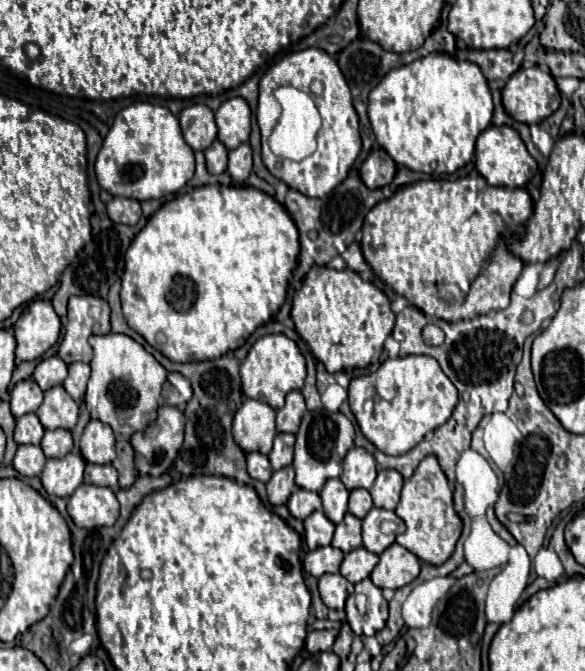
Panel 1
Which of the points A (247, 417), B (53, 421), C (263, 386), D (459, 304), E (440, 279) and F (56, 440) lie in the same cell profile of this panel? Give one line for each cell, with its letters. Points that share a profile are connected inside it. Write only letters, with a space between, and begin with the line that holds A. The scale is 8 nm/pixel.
A
B
C
D E
F

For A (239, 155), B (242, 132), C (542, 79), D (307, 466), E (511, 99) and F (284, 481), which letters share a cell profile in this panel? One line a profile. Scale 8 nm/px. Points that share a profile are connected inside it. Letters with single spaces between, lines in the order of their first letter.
A
B
C E
D
F

